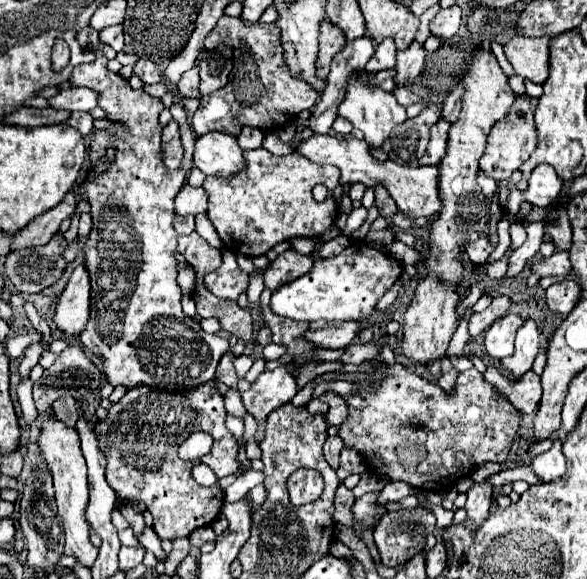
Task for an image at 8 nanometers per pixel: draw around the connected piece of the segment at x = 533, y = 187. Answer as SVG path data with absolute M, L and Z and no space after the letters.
M539 165L531 173L527 191L510 191L505 211L512 215L517 214L523 201L529 201L533 205L551 205L559 193L561 183L555 175L555 169L551 165Z

